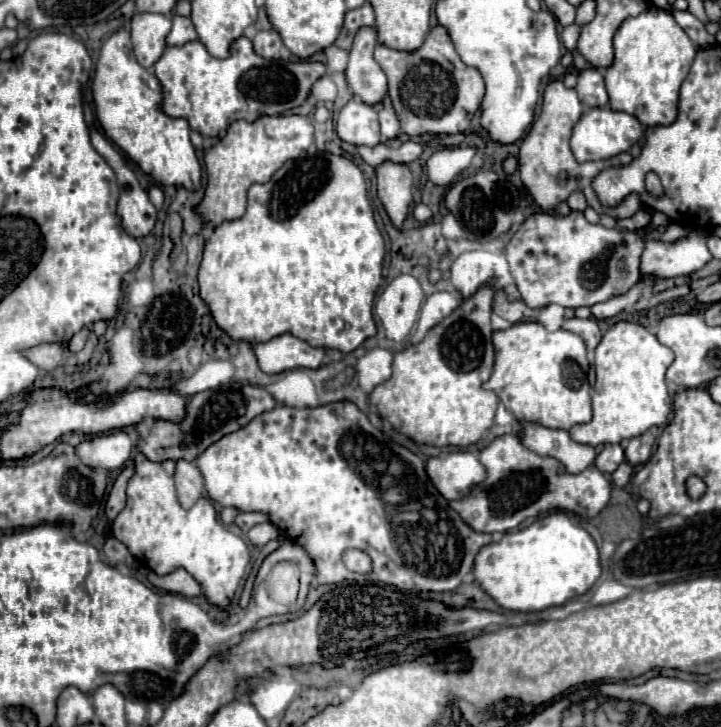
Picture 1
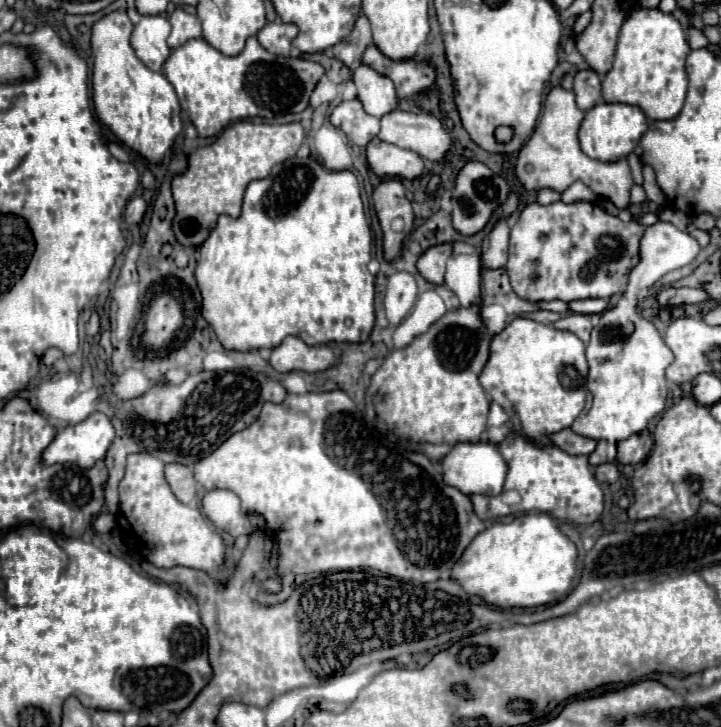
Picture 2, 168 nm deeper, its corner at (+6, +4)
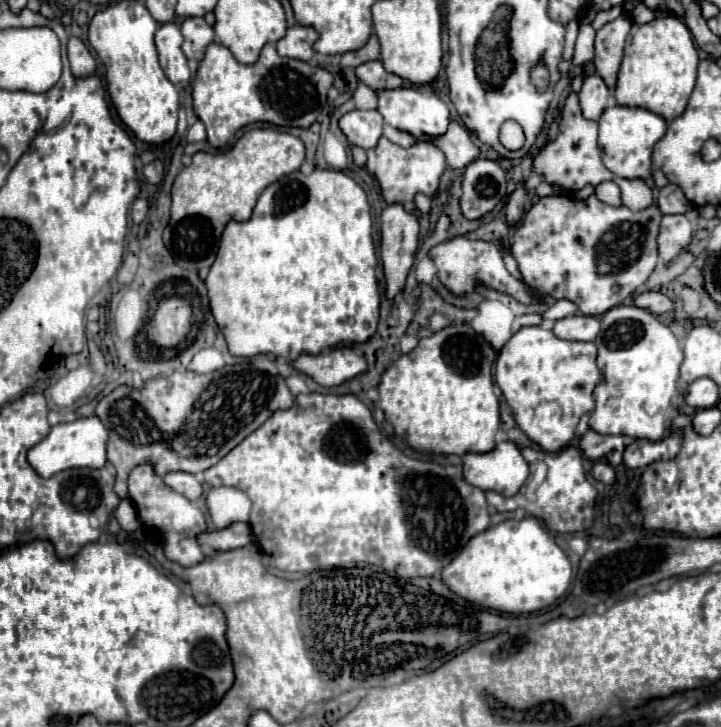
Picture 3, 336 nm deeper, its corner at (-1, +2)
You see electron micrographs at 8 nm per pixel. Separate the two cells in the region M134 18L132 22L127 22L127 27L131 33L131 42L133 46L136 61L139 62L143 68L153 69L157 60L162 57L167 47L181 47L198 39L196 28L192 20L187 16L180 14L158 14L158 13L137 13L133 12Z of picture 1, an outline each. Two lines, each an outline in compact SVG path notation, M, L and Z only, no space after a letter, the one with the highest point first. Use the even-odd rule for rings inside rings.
M133 12L132 22L127 22L131 33L136 61L143 68L153 69L157 60L167 48L166 38L172 28L172 19L169 15L158 13Z
M171 14L172 28L167 34L167 47L181 47L198 39L196 28L192 20L187 16L180 14Z

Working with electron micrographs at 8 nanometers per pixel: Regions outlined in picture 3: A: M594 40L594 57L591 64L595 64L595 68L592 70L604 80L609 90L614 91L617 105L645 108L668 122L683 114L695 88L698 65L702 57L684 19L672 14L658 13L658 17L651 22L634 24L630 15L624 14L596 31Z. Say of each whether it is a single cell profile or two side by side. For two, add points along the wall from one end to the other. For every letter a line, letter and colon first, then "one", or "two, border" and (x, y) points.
A: two, border (632, 23), (626, 36), (614, 90)

